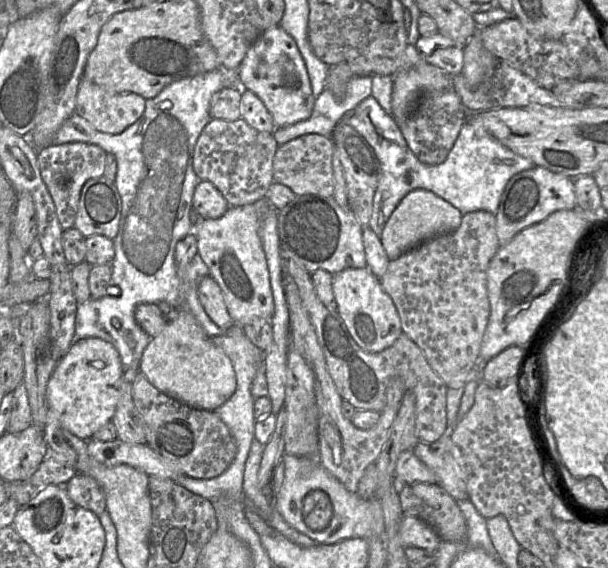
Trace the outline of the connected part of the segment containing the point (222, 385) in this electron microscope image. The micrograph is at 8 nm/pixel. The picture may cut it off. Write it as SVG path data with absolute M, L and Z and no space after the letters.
M182 308L174 309L163 331L151 338L138 367L158 390L193 408L214 411L232 396L236 388L229 358L211 341L195 317Z

